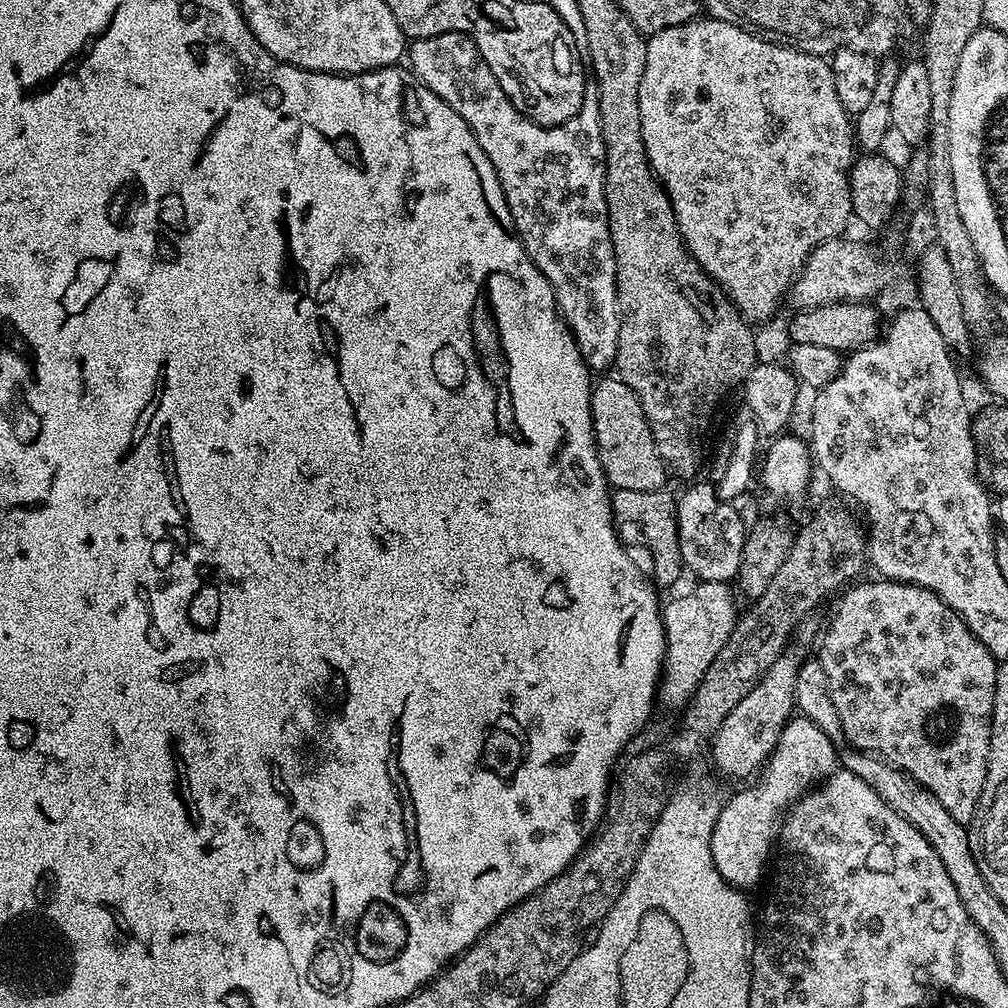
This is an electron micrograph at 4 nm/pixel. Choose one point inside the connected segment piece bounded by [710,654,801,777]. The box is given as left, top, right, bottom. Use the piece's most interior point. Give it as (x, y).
(748, 735)

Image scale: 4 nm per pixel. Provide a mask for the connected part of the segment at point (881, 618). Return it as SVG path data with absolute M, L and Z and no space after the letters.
M886 579L876 583L880 584L855 585L856 604L841 606L840 620L829 622L828 637L821 642L818 653L819 662L825 670L826 681L829 682L830 698L833 699L838 716L841 718L845 739L849 745L863 752L873 753L881 760L888 761L894 767L907 772L921 786L934 794L958 822L971 825L982 794L982 786L986 782L998 661L990 654L990 650L986 650L986 646L982 646L982 642L978 642L978 638L968 629L964 619L954 610L950 610L950 606L946 606L946 602L942 602L942 598L938 598L930 590L919 588L916 584L898 584Z

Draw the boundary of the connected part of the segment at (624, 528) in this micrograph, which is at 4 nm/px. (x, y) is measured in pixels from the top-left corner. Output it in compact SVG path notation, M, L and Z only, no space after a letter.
M617 488L611 493L612 497L612 519L621 537L627 538L631 534L632 528L640 535L640 540L652 551L652 572L654 584L657 589L668 588L682 573L682 561L680 559L680 543L678 542L678 522L676 521L676 501L675 495L671 496L668 490L659 492L639 492L638 490L626 490Z

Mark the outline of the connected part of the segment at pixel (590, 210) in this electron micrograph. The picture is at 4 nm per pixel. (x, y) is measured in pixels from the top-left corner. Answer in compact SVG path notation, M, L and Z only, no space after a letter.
M447 32L425 40L412 40L410 60L411 56L411 71L416 73L425 86L434 90L434 94L438 94L446 106L453 108L465 120L474 138L478 138L478 146L482 146L486 158L490 158L510 206L512 227L524 243L526 254L534 266L538 266L540 273L556 291L556 307L567 322L589 369L596 374L600 374L603 368L611 369L615 365L618 350L620 311L616 301L616 259L610 238L604 189L604 143L598 102L594 98L585 99L574 118L565 124L544 128L533 120L527 120L510 102L510 98L506 98L498 78L490 74L490 66L486 66L476 43L461 32Z

